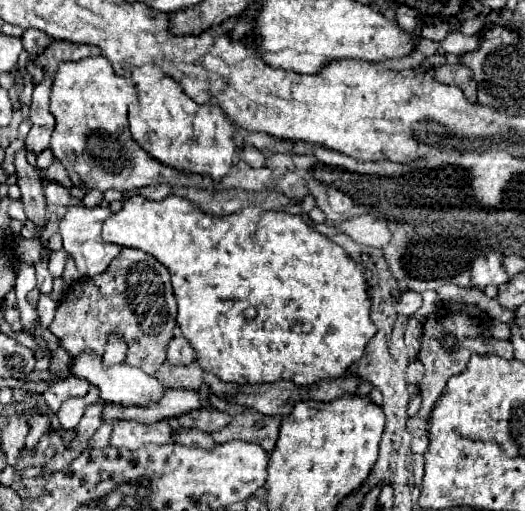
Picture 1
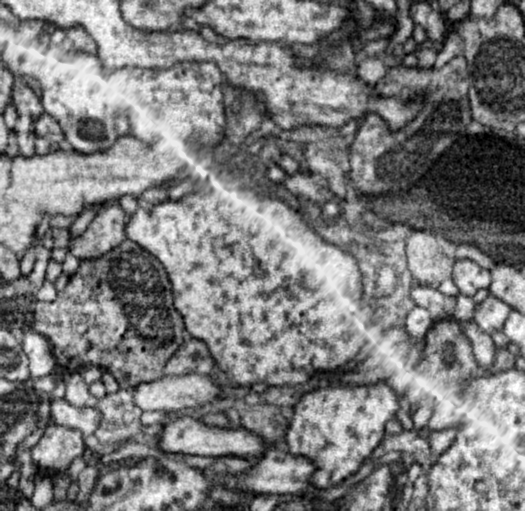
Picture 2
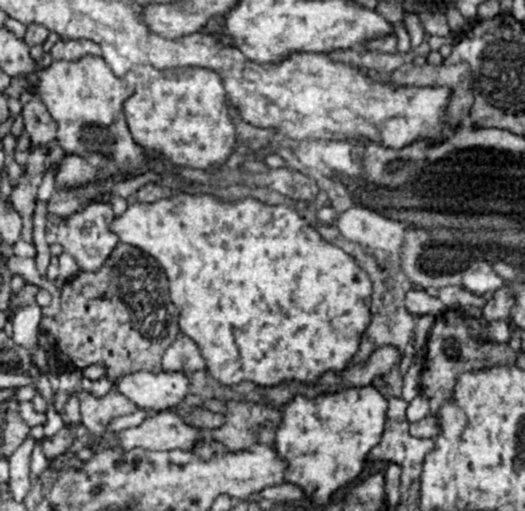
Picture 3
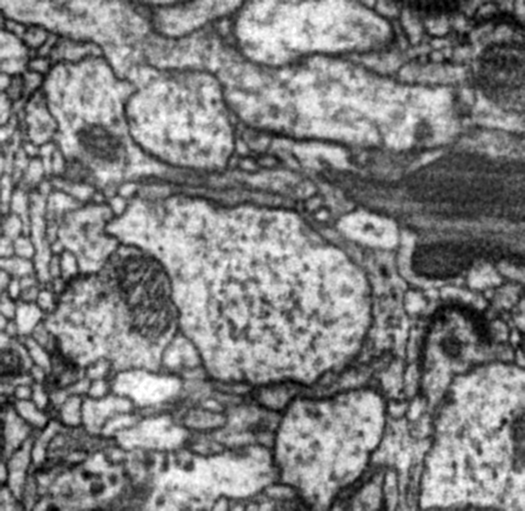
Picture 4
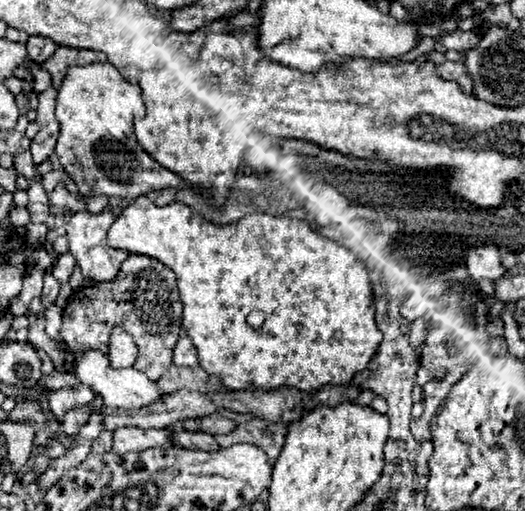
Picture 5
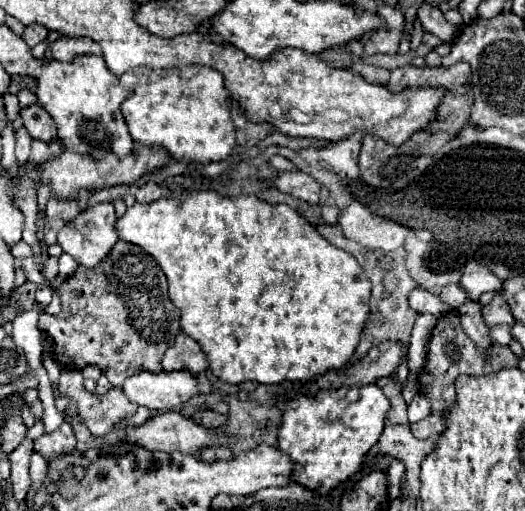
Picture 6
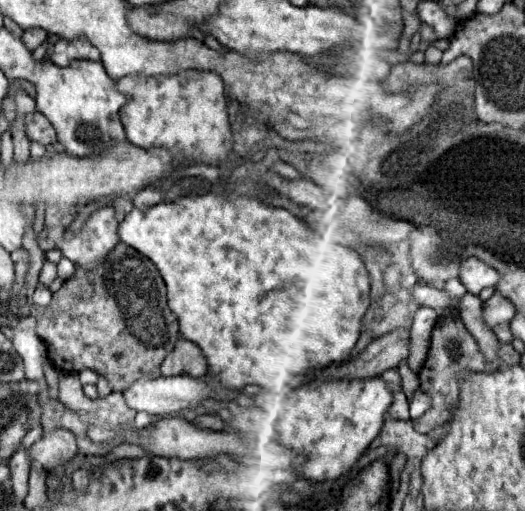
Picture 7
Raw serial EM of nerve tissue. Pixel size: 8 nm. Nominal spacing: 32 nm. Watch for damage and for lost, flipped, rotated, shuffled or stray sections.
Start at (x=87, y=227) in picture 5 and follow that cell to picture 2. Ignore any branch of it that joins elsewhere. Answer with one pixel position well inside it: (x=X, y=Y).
(x=108, y=229)

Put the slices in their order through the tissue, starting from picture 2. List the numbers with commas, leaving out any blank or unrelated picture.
2, 7, 6, 3, 4, 1, 5

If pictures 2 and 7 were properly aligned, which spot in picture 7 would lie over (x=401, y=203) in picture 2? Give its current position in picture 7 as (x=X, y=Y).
(x=407, y=202)

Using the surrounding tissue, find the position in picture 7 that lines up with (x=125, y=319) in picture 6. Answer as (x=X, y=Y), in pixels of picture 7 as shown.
(x=124, y=324)

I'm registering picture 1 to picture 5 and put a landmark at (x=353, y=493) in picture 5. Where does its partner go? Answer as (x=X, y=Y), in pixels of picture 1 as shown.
(x=348, y=488)

